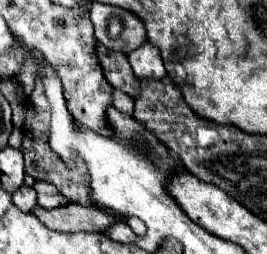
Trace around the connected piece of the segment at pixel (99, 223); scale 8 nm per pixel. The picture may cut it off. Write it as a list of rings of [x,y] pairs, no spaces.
[[[69,203],[55,209],[37,207],[33,215],[37,215],[49,229],[57,229],[63,233],[75,233],[75,231],[105,233],[107,227],[113,227],[117,223],[117,219],[105,213],[103,209],[83,207],[79,203]]]

